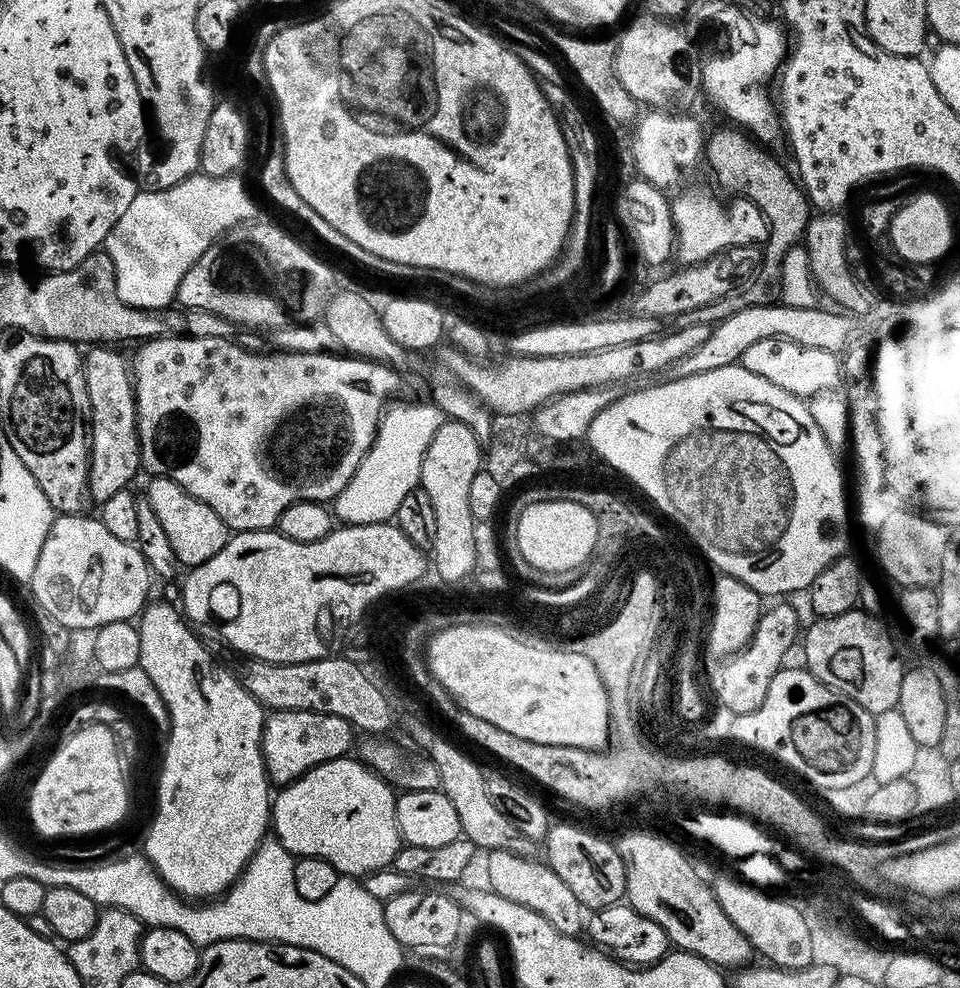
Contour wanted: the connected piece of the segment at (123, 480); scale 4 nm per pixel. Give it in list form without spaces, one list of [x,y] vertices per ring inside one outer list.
[[[96,346],[84,356],[84,377],[92,411],[92,453],[88,471],[88,494],[93,501],[103,502],[129,487],[139,472],[140,435],[136,425],[136,389],[132,387],[129,357],[112,346]]]

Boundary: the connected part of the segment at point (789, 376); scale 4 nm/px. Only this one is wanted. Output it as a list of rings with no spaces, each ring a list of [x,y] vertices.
[[[766,338],[762,342],[754,342],[754,346],[741,354],[738,363],[746,370],[774,382],[774,386],[782,386],[782,390],[801,398],[831,393],[835,389],[832,387],[842,380],[842,364],[837,353],[810,350],[789,340]]]

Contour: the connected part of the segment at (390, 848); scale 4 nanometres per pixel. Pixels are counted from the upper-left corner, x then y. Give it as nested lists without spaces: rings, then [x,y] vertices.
[[[340,756],[336,760],[322,762],[318,766],[314,766],[306,774],[299,776],[293,784],[283,785],[283,787],[277,791],[280,792],[277,796],[275,793],[274,799],[270,804],[270,828],[274,833],[275,839],[279,840],[280,845],[283,846],[286,851],[291,852],[293,857],[299,858],[302,856],[313,856],[314,858],[322,858],[326,862],[330,862],[330,866],[334,866],[341,876],[363,878],[365,876],[369,876],[372,872],[377,872],[383,868],[395,865],[396,856],[400,853],[400,849],[402,847],[402,841],[400,839],[398,818],[396,817],[397,793],[394,791],[392,785],[389,784],[384,777],[372,771],[372,769],[364,763],[363,759],[352,759],[353,758],[349,758],[348,756]]]

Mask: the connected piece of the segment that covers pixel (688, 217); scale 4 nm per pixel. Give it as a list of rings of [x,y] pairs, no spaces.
[[[684,192],[671,201],[672,220],[676,223],[675,255],[684,266],[698,265],[717,252],[745,242],[764,242],[768,239],[768,223],[754,202],[733,199],[728,212],[708,192]]]

